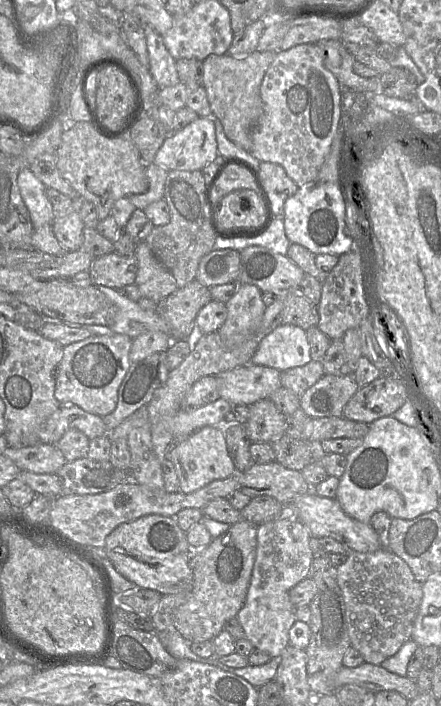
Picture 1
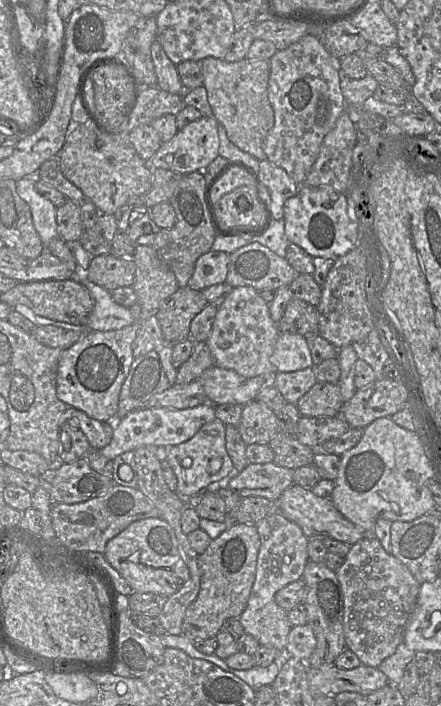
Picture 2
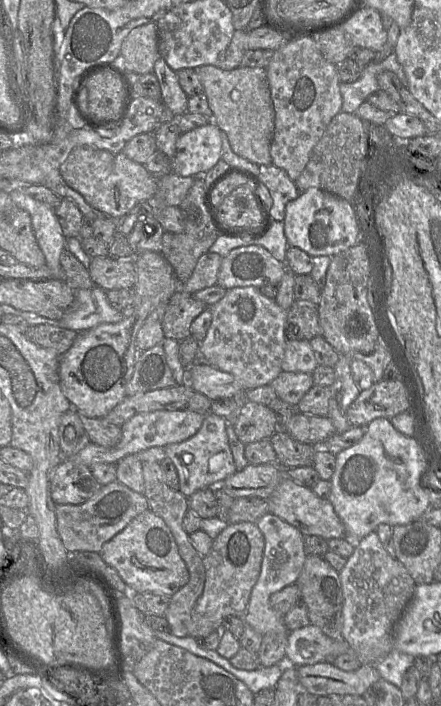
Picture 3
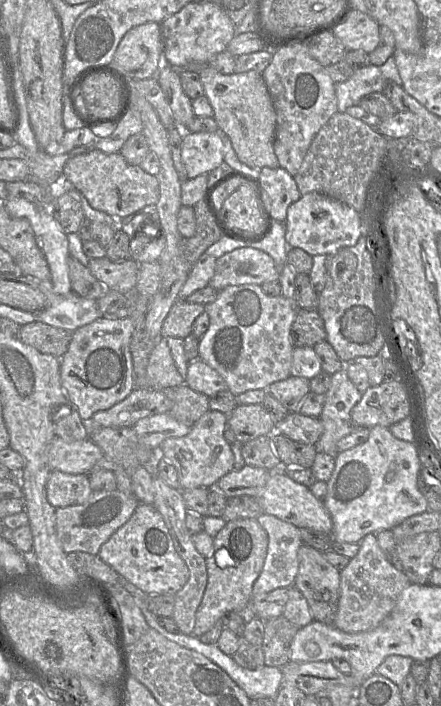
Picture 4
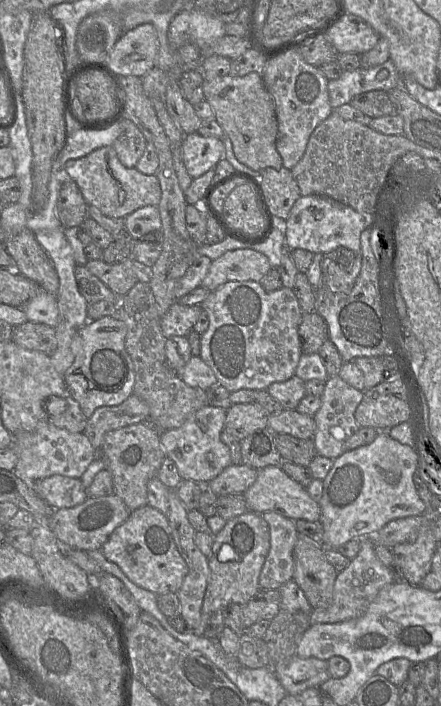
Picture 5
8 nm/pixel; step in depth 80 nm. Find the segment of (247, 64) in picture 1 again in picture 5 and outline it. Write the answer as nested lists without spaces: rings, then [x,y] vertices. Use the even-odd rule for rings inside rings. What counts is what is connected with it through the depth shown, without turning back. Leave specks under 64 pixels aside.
[[[260,74],[204,75],[203,93],[205,101],[214,111],[214,119],[230,139],[234,155],[240,163],[254,171],[282,167],[282,158],[276,149],[278,123],[275,108]]]

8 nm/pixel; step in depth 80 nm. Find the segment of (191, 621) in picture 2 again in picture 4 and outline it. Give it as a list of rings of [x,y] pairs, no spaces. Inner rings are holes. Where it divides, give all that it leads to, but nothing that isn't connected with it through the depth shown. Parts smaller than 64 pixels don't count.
[[[244,518],[227,522],[213,538],[213,547],[206,560],[207,585],[195,614],[192,635],[202,636],[228,612],[247,615],[252,588],[259,577],[267,554],[268,536],[257,519]]]

